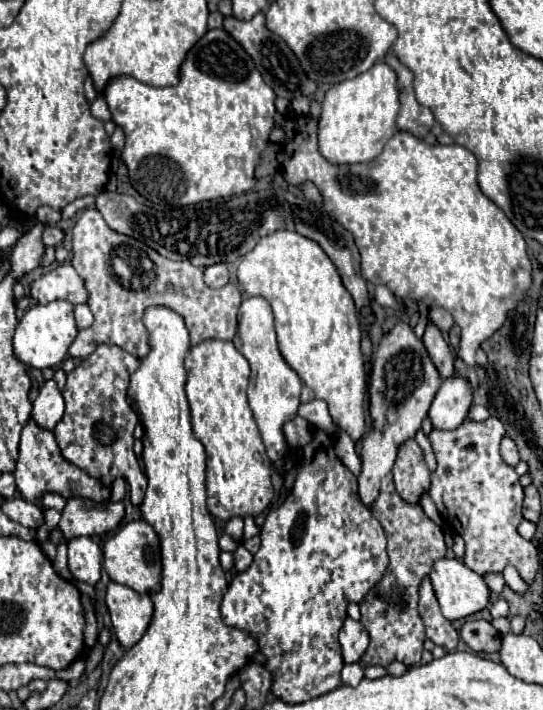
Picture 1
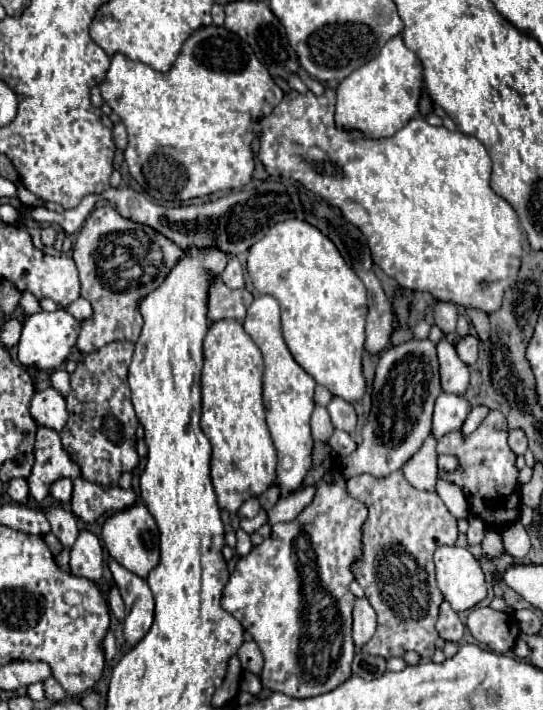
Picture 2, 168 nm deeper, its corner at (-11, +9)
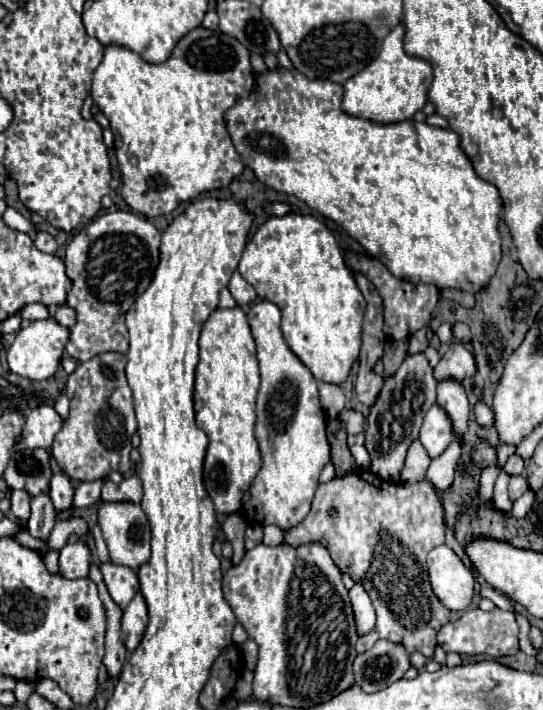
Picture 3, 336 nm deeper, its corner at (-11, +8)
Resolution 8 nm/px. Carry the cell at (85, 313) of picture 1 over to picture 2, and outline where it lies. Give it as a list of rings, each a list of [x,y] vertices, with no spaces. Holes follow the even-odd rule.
[[[85,298],[75,300],[75,302],[73,302],[73,304],[69,304],[65,310],[67,310],[67,312],[71,312],[77,320],[87,320],[87,318],[91,318],[91,316],[93,316],[91,302],[89,302],[89,300],[85,300]]]

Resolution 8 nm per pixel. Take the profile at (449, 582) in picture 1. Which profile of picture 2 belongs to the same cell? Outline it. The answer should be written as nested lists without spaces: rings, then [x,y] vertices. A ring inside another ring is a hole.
[[[437,548],[435,568],[439,590],[455,612],[469,610],[487,596],[487,582],[481,564],[467,548]]]

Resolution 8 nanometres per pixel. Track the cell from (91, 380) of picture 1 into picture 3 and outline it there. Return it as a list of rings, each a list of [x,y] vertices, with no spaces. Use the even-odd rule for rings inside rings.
[[[99,353],[85,363],[77,363],[77,369],[69,375],[67,397],[71,401],[71,411],[69,411],[69,419],[65,421],[65,425],[61,427],[61,431],[53,441],[51,455],[57,461],[57,465],[75,481],[103,479],[109,471],[127,473],[133,465],[129,459],[129,451],[131,451],[131,435],[137,431],[137,425],[135,425],[131,389],[123,373],[125,363],[127,357],[123,353]]]

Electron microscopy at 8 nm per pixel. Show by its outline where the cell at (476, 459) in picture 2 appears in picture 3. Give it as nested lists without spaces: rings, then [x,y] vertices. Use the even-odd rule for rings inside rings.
[[[481,441],[477,447],[475,447],[475,453],[473,453],[475,461],[481,465],[481,467],[487,467],[491,463],[495,463],[497,455],[495,455],[495,449],[489,447],[485,441]]]

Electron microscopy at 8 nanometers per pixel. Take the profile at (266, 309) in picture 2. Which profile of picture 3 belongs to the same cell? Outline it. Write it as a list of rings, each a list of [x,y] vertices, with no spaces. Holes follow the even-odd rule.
[[[257,301],[247,311],[251,333],[257,343],[257,361],[261,387],[257,395],[255,437],[261,453],[261,469],[249,485],[249,499],[243,501],[245,519],[253,525],[295,527],[307,517],[319,475],[331,461],[327,441],[327,417],[319,403],[317,381],[313,373],[287,347],[281,333],[281,311],[271,301]]]

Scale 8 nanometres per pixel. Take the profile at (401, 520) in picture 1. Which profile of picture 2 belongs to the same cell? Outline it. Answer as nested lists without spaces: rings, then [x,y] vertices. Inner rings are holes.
[[[397,470],[387,478],[375,478],[371,474],[349,478],[347,492],[359,502],[367,504],[369,508],[369,518],[363,526],[363,558],[355,562],[353,572],[355,572],[355,580],[365,590],[365,598],[377,612],[379,624],[375,636],[363,646],[363,650],[367,654],[383,656],[383,658],[403,656],[407,650],[415,650],[419,656],[423,656],[421,662],[429,662],[435,652],[435,640],[439,636],[435,630],[435,620],[439,614],[439,604],[443,600],[435,580],[433,554],[443,544],[455,544],[459,534],[457,520],[449,514],[447,506],[437,496],[437,492],[421,492],[413,488],[407,482],[403,470]]]

